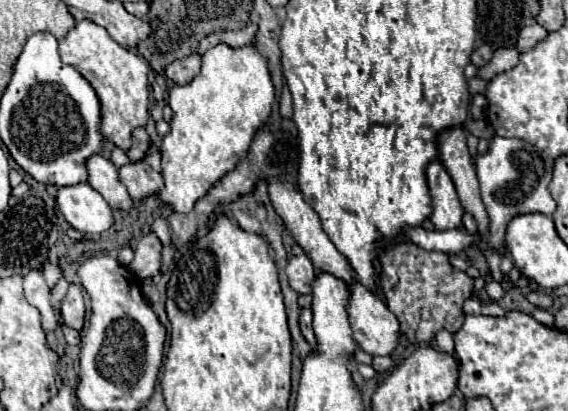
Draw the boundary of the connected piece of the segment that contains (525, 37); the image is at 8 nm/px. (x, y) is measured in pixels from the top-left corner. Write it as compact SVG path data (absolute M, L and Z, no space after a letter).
M536 22L530 24L530 26L526 26L526 28L520 32L520 36L518 36L518 44L516 44L518 52L530 52L530 50L536 46L536 42L544 40L546 34L548 34L548 30L542 28L542 26L536 24Z

